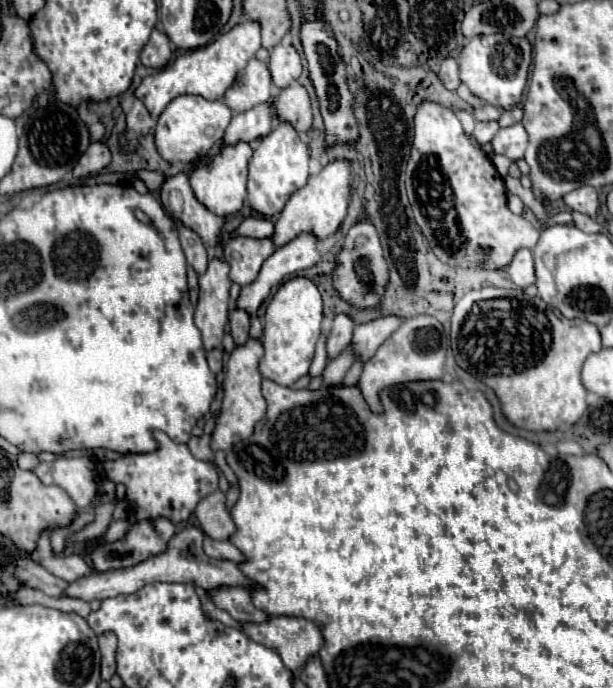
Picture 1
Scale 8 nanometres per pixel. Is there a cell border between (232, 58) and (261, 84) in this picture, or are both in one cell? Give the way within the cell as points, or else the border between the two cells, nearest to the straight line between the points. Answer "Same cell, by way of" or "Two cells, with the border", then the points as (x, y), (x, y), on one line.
Two cells, with the border (222, 100), (225, 92), (237, 79), (238, 73), (245, 68), (251, 58), (255, 57)

